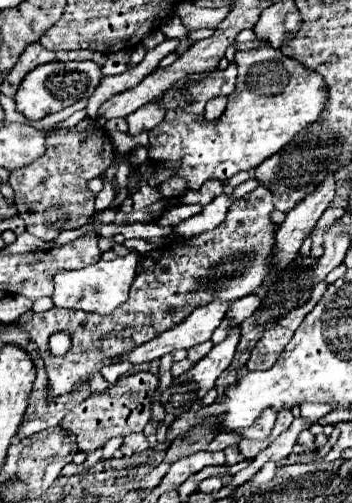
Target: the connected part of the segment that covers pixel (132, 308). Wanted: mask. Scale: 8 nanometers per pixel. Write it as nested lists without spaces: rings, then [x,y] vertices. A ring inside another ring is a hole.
[[[259,185],[255,191],[231,205],[225,221],[217,229],[167,245],[159,263],[145,259],[143,265],[137,267],[129,299],[109,317],[59,307],[53,307],[47,313],[35,313],[35,317],[25,323],[25,329],[37,343],[45,361],[49,397],[69,393],[77,383],[89,379],[91,373],[101,371],[101,367],[109,365],[109,361],[121,353],[131,351],[133,347],[179,325],[193,309],[209,305],[209,301],[215,299],[235,301],[259,289],[269,271],[267,261],[275,245],[271,211],[271,193]],[[59,331],[71,335],[71,349],[63,357],[51,355],[49,351],[49,337]]]

